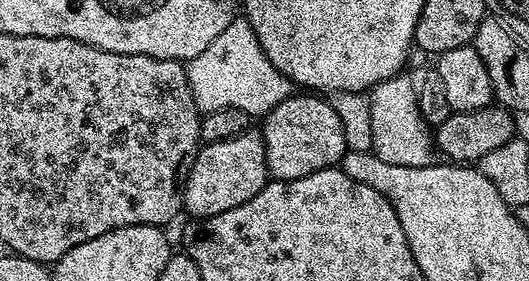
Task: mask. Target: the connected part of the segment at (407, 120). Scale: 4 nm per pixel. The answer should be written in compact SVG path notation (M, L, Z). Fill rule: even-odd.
M405 76L387 78L373 86L368 94L370 104L370 132L372 133L371 153L376 154L386 164L402 164L403 166L426 166L433 161L434 134L428 125L428 121L420 115L418 90Z

